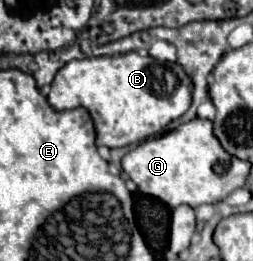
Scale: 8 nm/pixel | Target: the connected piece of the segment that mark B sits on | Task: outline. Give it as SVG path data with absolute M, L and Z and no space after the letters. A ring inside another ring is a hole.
M129 52L123 56L97 56L97 58L83 58L83 60L71 60L67 62L53 78L51 92L47 96L49 104L55 110L73 110L73 108L87 108L97 132L97 146L107 148L119 148L129 146L135 142L143 142L145 138L159 134L171 120L179 118L187 112L191 104L191 90L189 90L189 76L183 72L179 64L167 64L159 62L147 54Z

